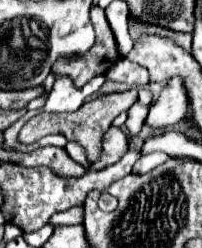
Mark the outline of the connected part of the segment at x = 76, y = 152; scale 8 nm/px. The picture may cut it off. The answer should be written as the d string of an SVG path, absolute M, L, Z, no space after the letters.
M68 142L68 144L66 144L66 150L68 150L68 154L70 154L75 161L81 164L84 168L90 169L91 163L86 157L84 148L78 146L78 142Z

